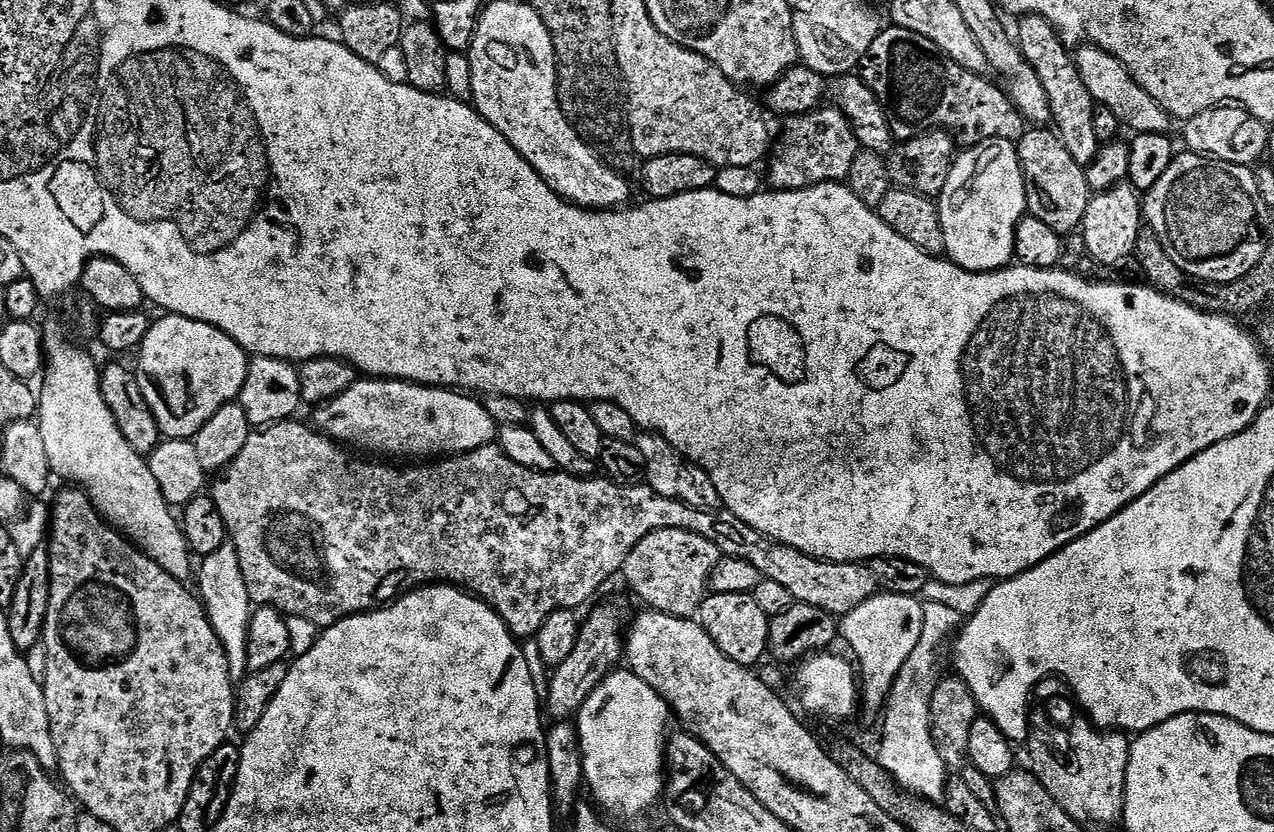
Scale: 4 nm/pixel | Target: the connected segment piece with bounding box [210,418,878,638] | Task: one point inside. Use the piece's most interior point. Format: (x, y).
(321, 535)

